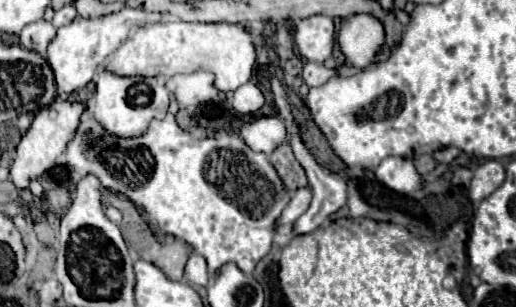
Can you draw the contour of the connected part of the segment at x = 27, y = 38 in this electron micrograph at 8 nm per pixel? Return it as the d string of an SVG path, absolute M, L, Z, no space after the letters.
M37 20L27 24L21 34L21 46L27 50L35 50L41 56L47 54L47 44L51 42L51 38L55 38L55 26L47 20Z

